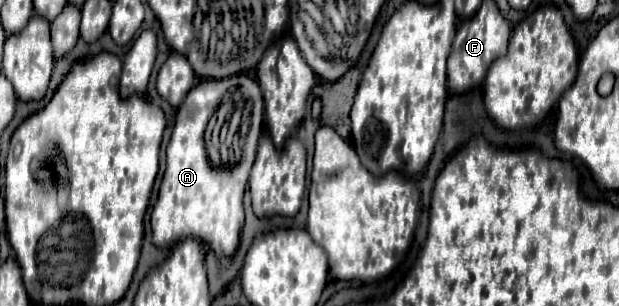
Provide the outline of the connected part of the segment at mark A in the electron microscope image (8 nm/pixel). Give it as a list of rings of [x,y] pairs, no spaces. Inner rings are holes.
[[[238,74],[222,80],[200,80],[198,86],[186,94],[184,102],[178,108],[174,132],[166,148],[166,172],[150,218],[156,246],[166,248],[176,240],[196,236],[198,240],[206,242],[220,258],[228,258],[236,252],[240,230],[244,224],[242,198],[250,176],[250,168],[254,164],[256,144],[262,132],[262,114],[264,100],[260,96],[260,86],[248,74]],[[234,88],[240,88],[242,94],[248,100],[252,100],[252,134],[246,136],[246,152],[242,152],[240,162],[216,168],[212,166],[210,156],[206,152],[204,132],[212,112],[218,108],[226,90]]]

